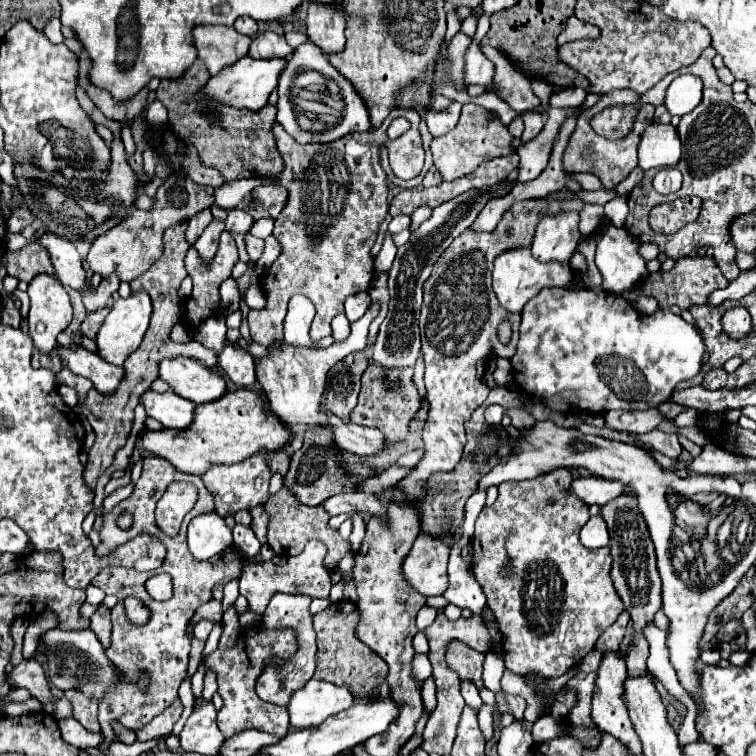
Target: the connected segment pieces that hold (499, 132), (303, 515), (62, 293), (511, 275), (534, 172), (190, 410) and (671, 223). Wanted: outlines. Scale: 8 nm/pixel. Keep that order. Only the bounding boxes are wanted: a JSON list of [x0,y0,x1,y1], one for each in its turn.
[[430,103,514,181],[264,489,348,571],[30,275,72,353],[494,247,576,313],[515,109,572,183],[140,391,196,429],[650,197,700,233]]

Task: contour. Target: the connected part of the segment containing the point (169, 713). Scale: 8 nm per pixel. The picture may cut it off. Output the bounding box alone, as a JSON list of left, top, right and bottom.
[136,699,184,741]

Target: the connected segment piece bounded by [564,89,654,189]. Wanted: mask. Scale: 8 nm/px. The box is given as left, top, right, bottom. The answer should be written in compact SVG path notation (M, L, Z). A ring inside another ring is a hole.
M620 89L620 91L606 93L604 97L600 97L600 101L592 109L584 111L578 117L576 131L572 133L572 137L568 141L568 147L564 151L564 167L566 167L566 171L570 171L570 173L594 173L602 181L602 185L606 189L614 189L620 181L624 181L630 175L630 171L638 167L636 149L638 149L638 143L640 143L640 137L642 137L644 129L654 121L654 105L642 105L640 113L638 113L638 119L636 119L632 131L628 133L628 137L616 139L616 141L596 135L594 129L590 127L590 119L592 119L592 115L600 113L602 109L606 109L610 105L616 105L616 103L638 103L638 99L640 99L638 93L632 93L630 89Z

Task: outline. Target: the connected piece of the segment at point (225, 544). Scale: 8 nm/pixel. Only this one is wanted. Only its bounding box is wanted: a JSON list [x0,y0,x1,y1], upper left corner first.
[188,513,232,559]

